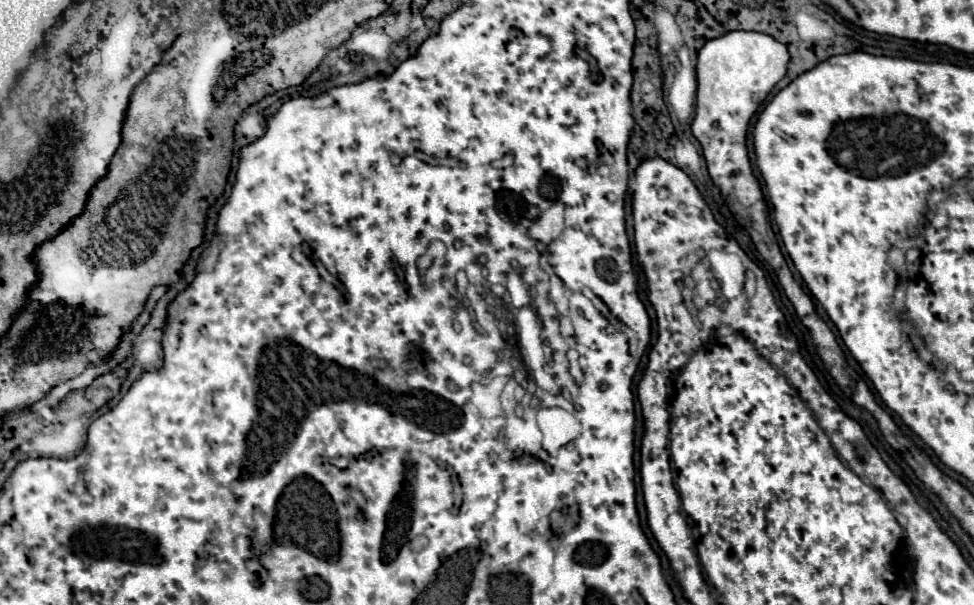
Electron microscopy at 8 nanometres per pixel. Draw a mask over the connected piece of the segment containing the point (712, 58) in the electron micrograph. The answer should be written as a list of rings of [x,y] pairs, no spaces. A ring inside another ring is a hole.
[[[734,30],[720,38],[708,40],[698,52],[698,100],[692,134],[702,144],[712,180],[720,186],[722,196],[734,210],[746,212],[754,204],[764,202],[760,182],[752,174],[746,132],[750,118],[772,92],[772,88],[786,76],[790,64],[788,48],[768,34]]]

